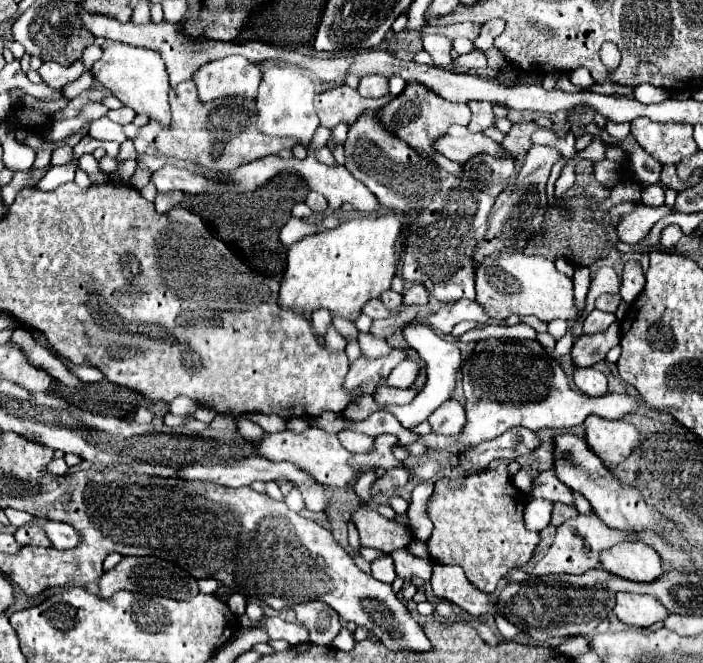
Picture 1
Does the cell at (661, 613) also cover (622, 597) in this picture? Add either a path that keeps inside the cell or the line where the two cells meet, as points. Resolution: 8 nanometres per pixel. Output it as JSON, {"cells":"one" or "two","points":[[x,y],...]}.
{"cells":"one","points":[[641,610]]}

